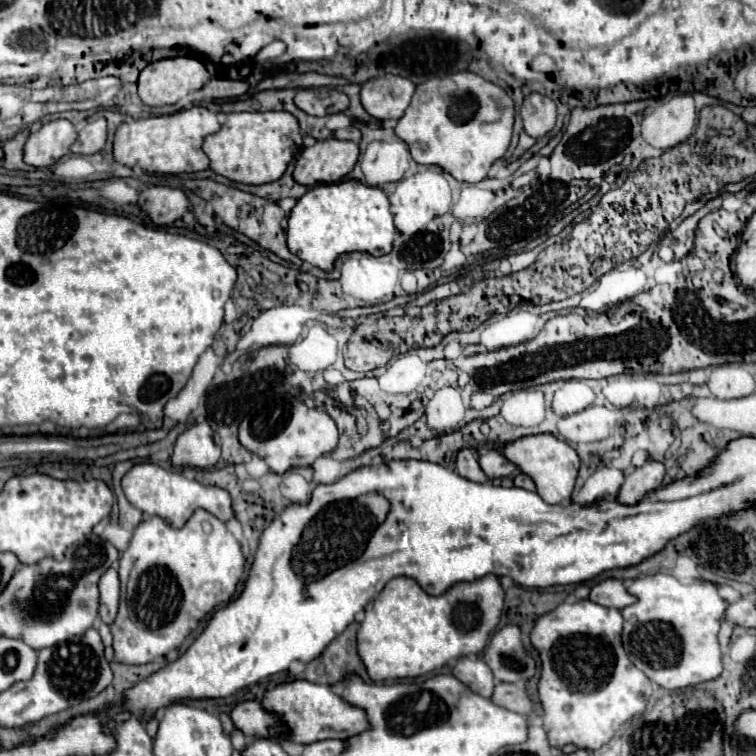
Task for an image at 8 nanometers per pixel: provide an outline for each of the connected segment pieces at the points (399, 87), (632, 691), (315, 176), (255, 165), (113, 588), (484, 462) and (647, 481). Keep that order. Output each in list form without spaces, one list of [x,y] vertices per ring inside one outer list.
[[[384,75],[362,85],[362,105],[376,119],[400,119],[412,99],[416,85],[398,75]]]
[[[588,599],[574,605],[562,603],[560,607],[556,607],[556,611],[542,615],[536,621],[530,639],[540,653],[538,693],[544,707],[544,731],[552,747],[564,747],[566,743],[574,743],[576,747],[600,749],[614,737],[620,725],[646,709],[652,695],[652,681],[628,659],[622,647],[620,633],[622,613],[618,609],[600,607],[598,603],[592,603]]]
[[[334,137],[304,147],[296,159],[292,177],[296,183],[312,187],[320,183],[336,183],[348,175],[358,159],[358,145],[338,141]]]
[[[286,111],[268,113],[228,113],[220,131],[204,137],[202,149],[210,159],[210,169],[236,183],[262,185],[282,177],[294,151],[302,145],[302,131],[294,115]]]
[[[110,567],[100,577],[98,589],[100,589],[100,607],[98,607],[98,613],[100,613],[100,619],[110,625],[116,619],[118,601],[120,601],[120,581],[118,581],[118,571],[114,567]]]
[[[490,449],[488,453],[484,453],[478,459],[482,471],[490,477],[490,479],[500,479],[500,477],[508,477],[514,475],[518,471],[518,467],[514,463],[510,463],[504,453],[500,449]]]
[[[646,461],[642,467],[634,469],[622,483],[618,491],[618,501],[622,505],[636,505],[654,489],[664,483],[664,465],[658,461]]]

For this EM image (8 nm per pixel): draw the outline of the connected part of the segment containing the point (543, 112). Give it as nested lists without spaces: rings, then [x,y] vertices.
[[[530,93],[528,97],[524,97],[520,117],[524,123],[524,131],[530,137],[542,137],[548,131],[552,131],[556,123],[556,105],[550,97]]]

